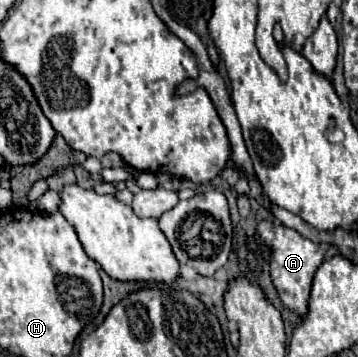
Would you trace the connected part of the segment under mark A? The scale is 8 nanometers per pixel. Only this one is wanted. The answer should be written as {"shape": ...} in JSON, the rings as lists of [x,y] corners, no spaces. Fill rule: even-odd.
{"shape":[[[262,220],[256,226],[258,236],[262,238],[262,242],[266,246],[270,246],[272,254],[270,254],[270,278],[278,290],[278,296],[282,300],[282,304],[294,312],[296,316],[304,318],[308,312],[308,296],[310,296],[310,286],[312,286],[312,278],[316,268],[322,264],[322,260],[326,258],[326,252],[332,248],[330,244],[318,244],[312,242],[304,236],[300,236],[296,230],[284,226],[284,224],[274,224],[268,220]]]}

